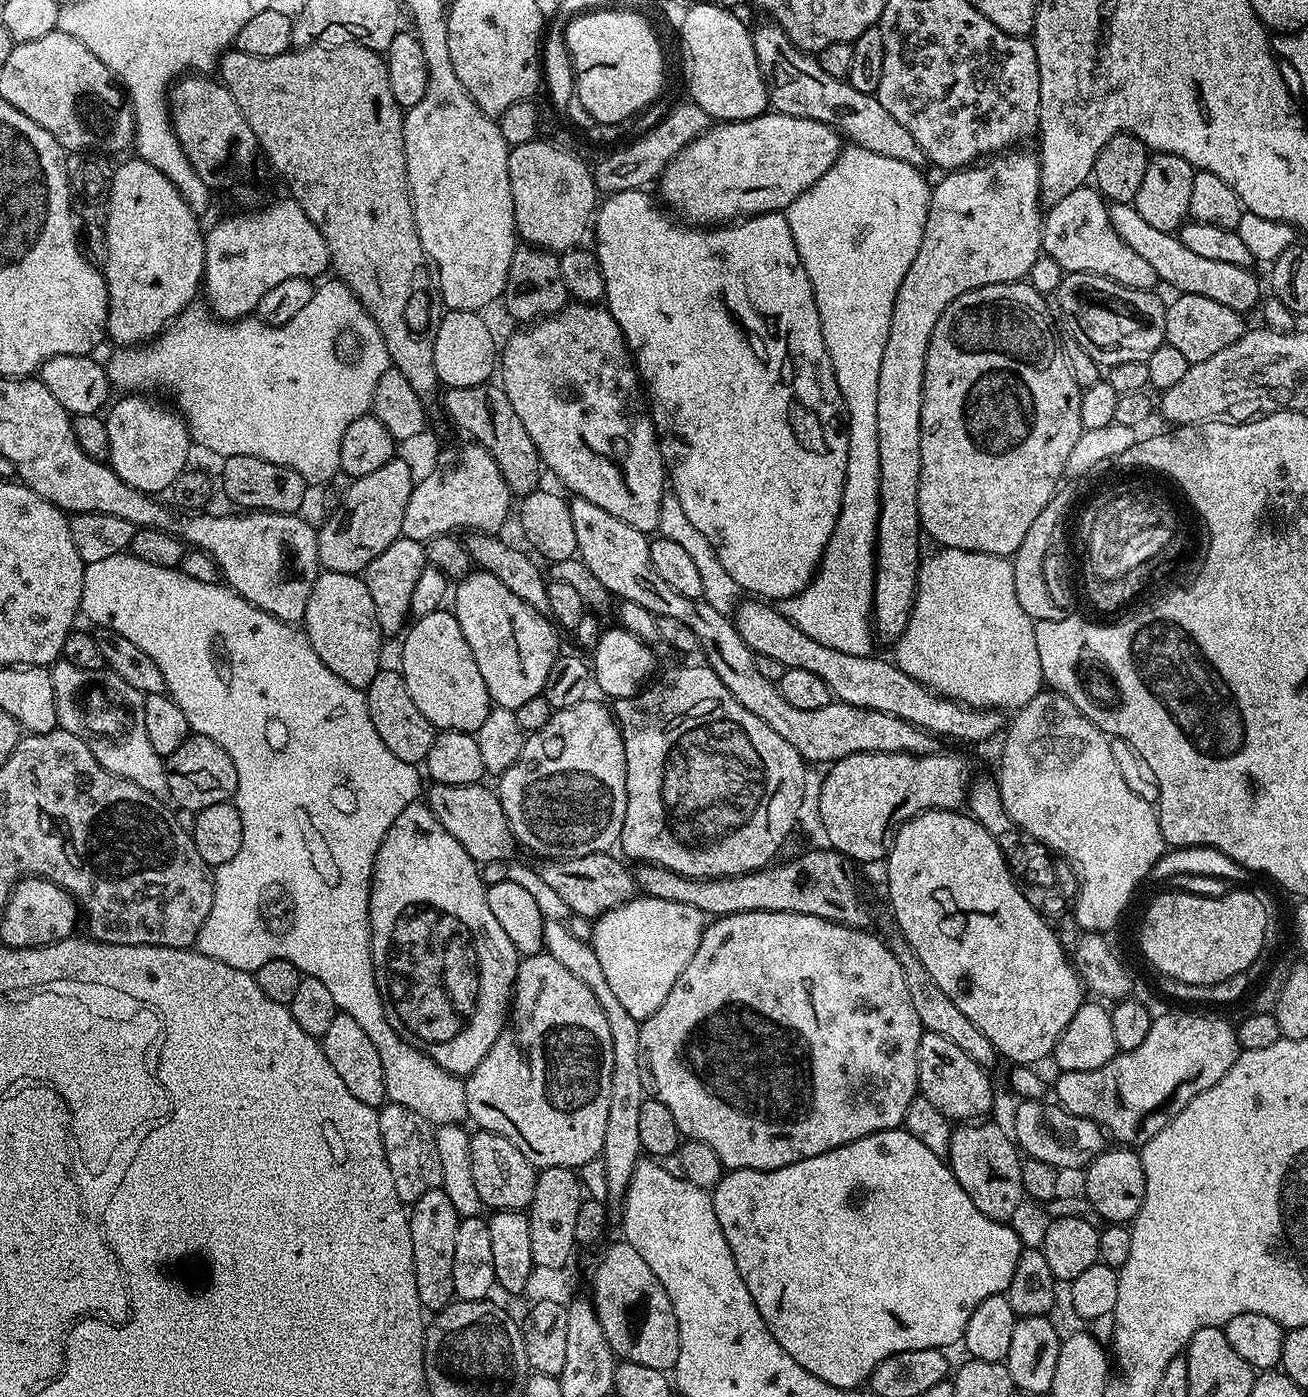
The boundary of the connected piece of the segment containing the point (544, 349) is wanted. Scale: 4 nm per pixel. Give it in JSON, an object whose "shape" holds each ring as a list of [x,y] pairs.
{"shape":[[[569,302],[562,311],[554,313],[553,316],[543,317],[521,328],[524,329],[514,333],[505,344],[503,341],[502,351],[498,356],[498,383],[504,389],[506,398],[510,398],[510,406],[514,406],[514,414],[522,418],[522,426],[526,426],[526,431],[530,433],[530,439],[534,441],[543,467],[547,471],[549,468],[569,488],[569,493],[594,502],[594,506],[602,506],[606,514],[614,514],[614,518],[622,518],[622,522],[634,526],[634,530],[645,534],[655,533],[658,526],[658,510],[666,494],[664,456],[660,453],[660,441],[656,435],[656,427],[652,425],[650,408],[642,391],[642,381],[636,371],[634,357],[628,350],[624,332],[618,326],[618,322],[614,322],[607,307],[600,304]]]}

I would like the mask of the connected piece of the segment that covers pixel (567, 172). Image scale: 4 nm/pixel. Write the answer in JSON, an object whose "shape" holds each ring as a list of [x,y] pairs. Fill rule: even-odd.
{"shape":[[[537,138],[515,145],[508,153],[510,194],[514,198],[519,239],[525,245],[543,248],[553,254],[567,252],[581,243],[598,207],[592,168],[564,151],[568,150]]]}

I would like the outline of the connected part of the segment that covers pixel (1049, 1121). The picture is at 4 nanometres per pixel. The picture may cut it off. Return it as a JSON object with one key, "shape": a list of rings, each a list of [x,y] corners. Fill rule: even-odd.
{"shape":[[[1020,1100],[1017,1105],[1010,1132],[1027,1159],[1050,1162],[1050,1166],[1061,1170],[1083,1170],[1088,1167],[1090,1161],[1098,1158],[1098,1154],[1106,1151],[1106,1133],[1090,1118],[1075,1116],[1059,1104],[1044,1100]]]}

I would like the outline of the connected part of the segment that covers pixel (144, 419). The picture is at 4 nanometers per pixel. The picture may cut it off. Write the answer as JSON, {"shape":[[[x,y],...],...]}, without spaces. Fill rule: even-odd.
{"shape":[[[124,394],[103,417],[108,439],[107,463],[122,482],[145,494],[167,493],[172,484],[189,467],[188,451],[194,448],[183,416],[167,412],[144,394]],[[112,408],[112,409],[111,409]]]}

